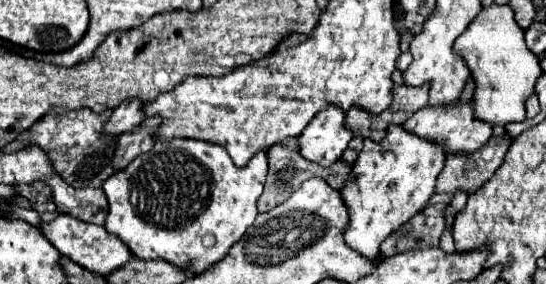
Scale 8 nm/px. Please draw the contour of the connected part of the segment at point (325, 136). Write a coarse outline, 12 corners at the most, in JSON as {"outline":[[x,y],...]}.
{"outline":[[323,108],[299,136],[301,154],[323,166],[353,138],[345,112]]}

